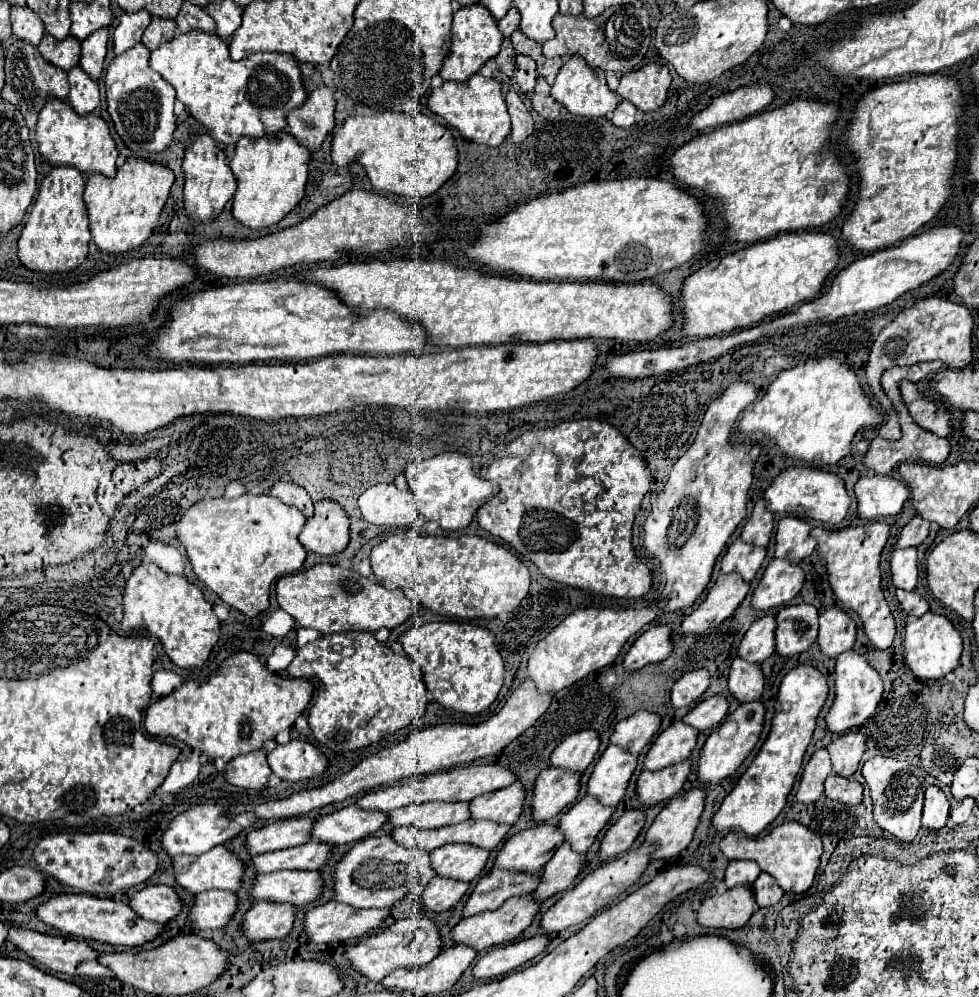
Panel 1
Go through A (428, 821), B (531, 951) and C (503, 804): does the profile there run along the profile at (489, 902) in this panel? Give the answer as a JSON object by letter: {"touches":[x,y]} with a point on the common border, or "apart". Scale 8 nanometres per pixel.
{"A":"apart","B":"apart","C":"apart"}

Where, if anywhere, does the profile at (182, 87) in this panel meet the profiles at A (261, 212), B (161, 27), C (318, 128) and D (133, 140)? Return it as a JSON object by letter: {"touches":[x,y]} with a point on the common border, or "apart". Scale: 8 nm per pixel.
{"A":{"touches":[259,137]},"B":{"touches":[165,42]},"C":{"touches":[292,110]},"D":{"touches":[161,75]}}

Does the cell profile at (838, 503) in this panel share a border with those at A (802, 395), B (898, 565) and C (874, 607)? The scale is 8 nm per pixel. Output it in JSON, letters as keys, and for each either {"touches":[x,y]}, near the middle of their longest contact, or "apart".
{"A":{"touches":[816,466]},"B":"apart","C":{"touches":[824,525]}}

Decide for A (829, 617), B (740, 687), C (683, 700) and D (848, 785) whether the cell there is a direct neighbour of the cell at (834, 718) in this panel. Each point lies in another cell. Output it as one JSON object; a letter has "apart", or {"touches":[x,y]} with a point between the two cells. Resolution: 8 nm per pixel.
{"A":{"touches":[844,652]},"B":"apart","C":"apart","D":"apart"}

